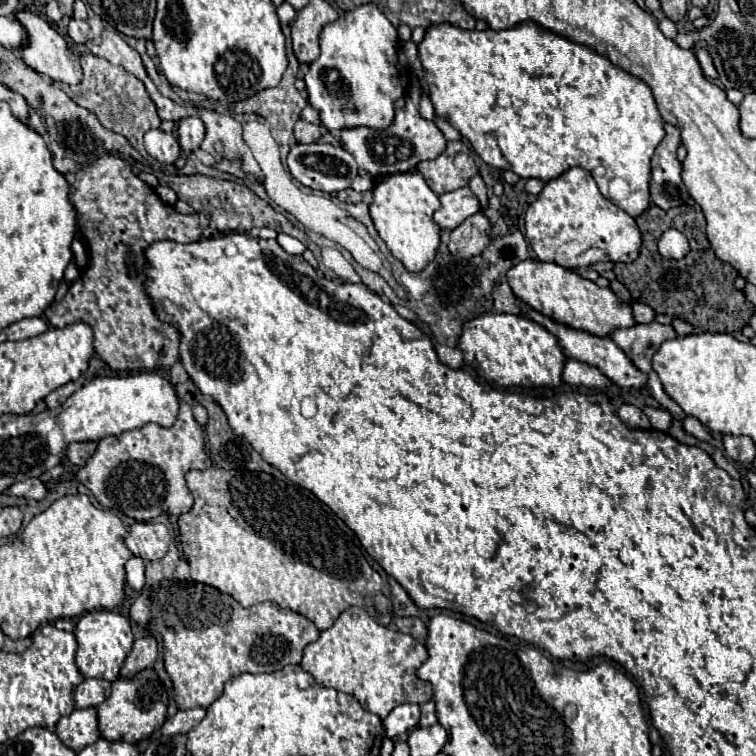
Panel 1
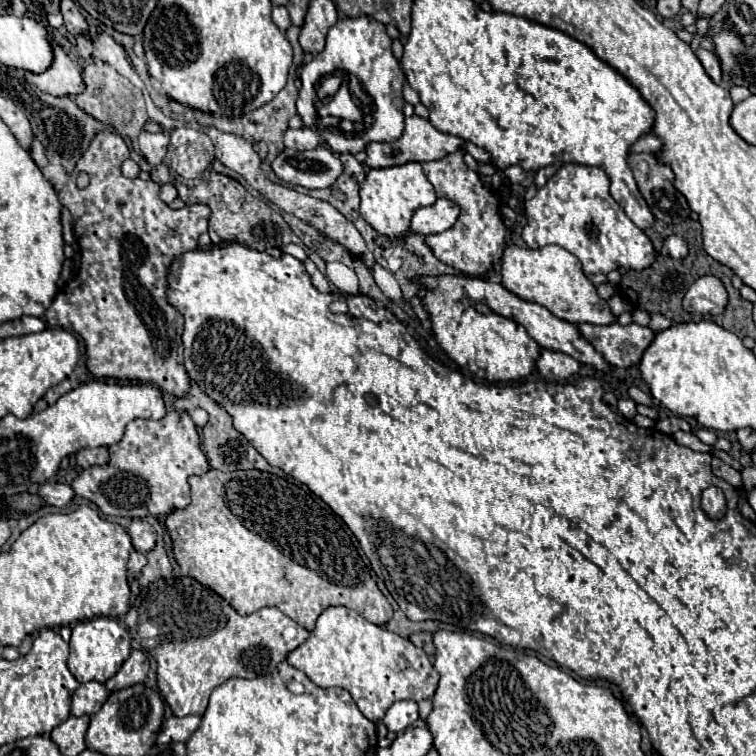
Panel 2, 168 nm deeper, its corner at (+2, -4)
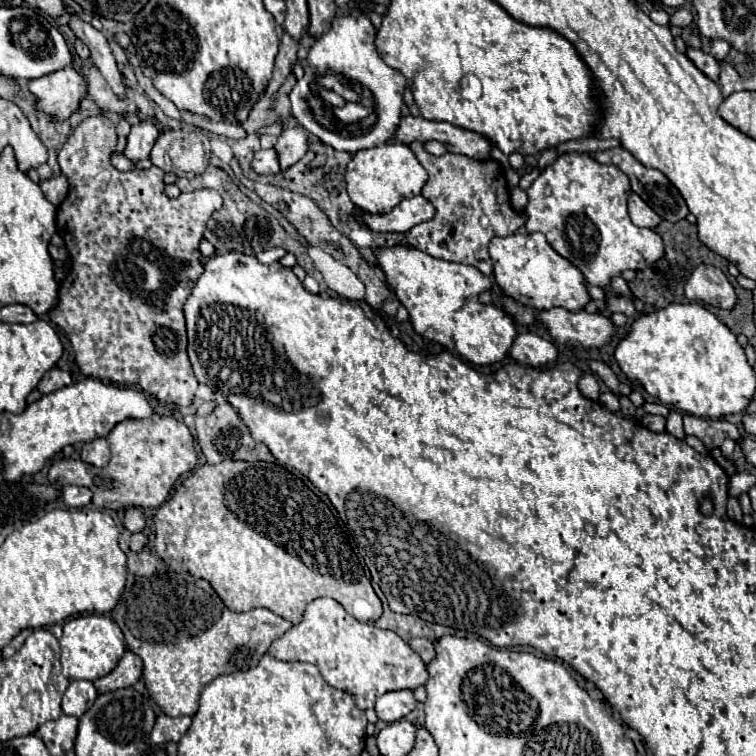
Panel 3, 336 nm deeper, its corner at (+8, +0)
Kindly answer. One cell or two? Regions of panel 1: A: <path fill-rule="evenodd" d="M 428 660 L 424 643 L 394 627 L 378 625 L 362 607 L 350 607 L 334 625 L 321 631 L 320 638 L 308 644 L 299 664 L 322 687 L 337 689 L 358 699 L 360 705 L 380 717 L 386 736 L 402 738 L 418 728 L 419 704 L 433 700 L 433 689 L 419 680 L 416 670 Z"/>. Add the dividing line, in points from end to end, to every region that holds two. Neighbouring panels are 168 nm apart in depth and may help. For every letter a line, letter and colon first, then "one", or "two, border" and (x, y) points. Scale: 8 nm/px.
A: two, border (418, 704), (414, 702), (398, 704), (382, 720)

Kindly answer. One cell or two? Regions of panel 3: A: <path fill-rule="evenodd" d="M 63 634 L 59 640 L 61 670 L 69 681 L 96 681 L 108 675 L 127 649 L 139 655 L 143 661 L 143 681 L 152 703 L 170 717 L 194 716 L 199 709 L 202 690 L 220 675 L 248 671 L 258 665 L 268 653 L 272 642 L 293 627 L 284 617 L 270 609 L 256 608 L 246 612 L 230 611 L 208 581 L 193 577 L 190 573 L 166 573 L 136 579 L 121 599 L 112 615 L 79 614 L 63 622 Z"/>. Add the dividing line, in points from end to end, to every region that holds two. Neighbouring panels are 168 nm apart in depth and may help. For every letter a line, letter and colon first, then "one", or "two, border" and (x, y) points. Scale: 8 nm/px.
A: two, border (112, 615), (113, 620), (122, 631), (127, 648)

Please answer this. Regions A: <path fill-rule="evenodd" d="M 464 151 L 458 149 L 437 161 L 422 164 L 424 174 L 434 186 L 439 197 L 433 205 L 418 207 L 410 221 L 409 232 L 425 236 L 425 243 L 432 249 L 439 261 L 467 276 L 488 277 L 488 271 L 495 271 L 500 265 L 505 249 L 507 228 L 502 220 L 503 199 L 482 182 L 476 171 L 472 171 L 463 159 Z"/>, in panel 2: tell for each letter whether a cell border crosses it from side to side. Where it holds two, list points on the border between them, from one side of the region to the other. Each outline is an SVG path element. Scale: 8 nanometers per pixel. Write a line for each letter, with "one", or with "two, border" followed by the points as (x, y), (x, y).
A: two, border (439, 198), (448, 198), (457, 206), (459, 209), (457, 218), (446, 230), (425, 236)

